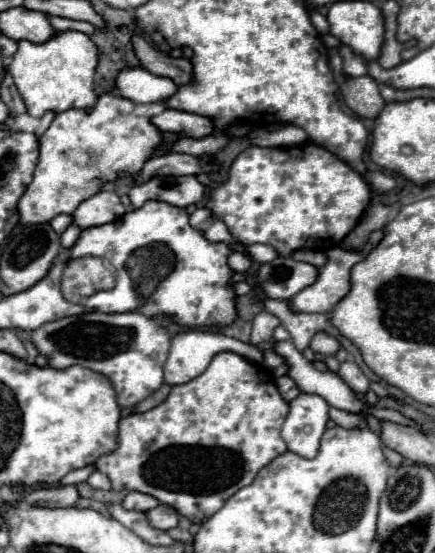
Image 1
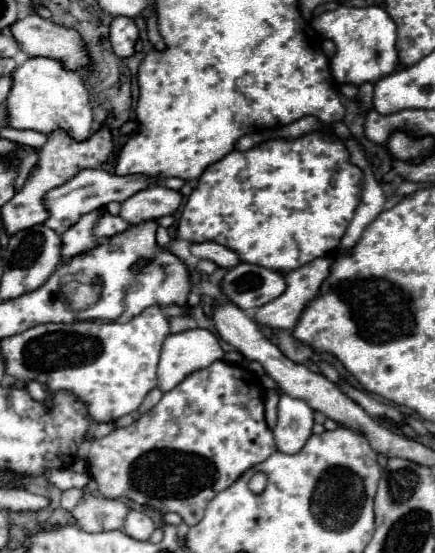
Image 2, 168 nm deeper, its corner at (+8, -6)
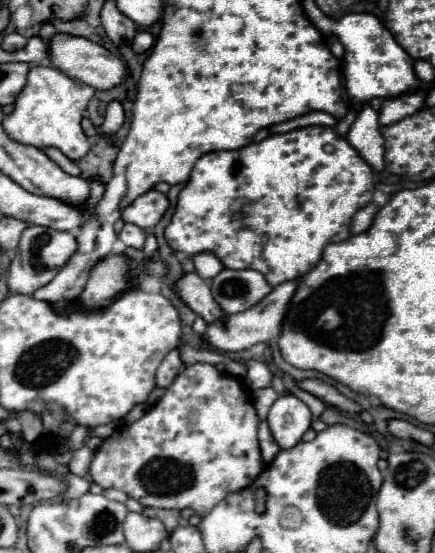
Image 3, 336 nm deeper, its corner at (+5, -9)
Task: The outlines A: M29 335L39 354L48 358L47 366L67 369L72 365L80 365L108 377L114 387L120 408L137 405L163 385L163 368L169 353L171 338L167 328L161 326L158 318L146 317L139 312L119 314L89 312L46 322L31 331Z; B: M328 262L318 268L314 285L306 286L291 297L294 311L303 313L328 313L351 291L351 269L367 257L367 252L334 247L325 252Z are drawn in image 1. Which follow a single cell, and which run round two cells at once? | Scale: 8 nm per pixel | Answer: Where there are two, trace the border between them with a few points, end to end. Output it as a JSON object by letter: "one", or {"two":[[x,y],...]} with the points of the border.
{"A":"one","B":"one"}

